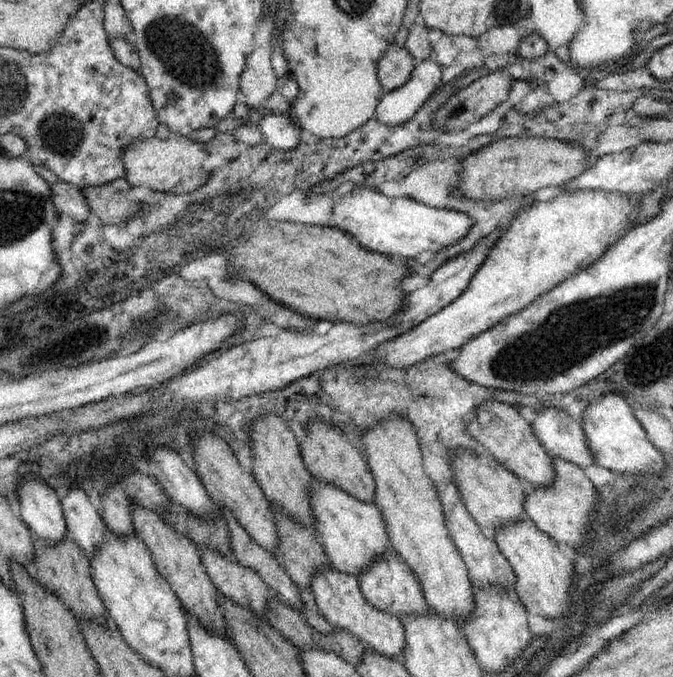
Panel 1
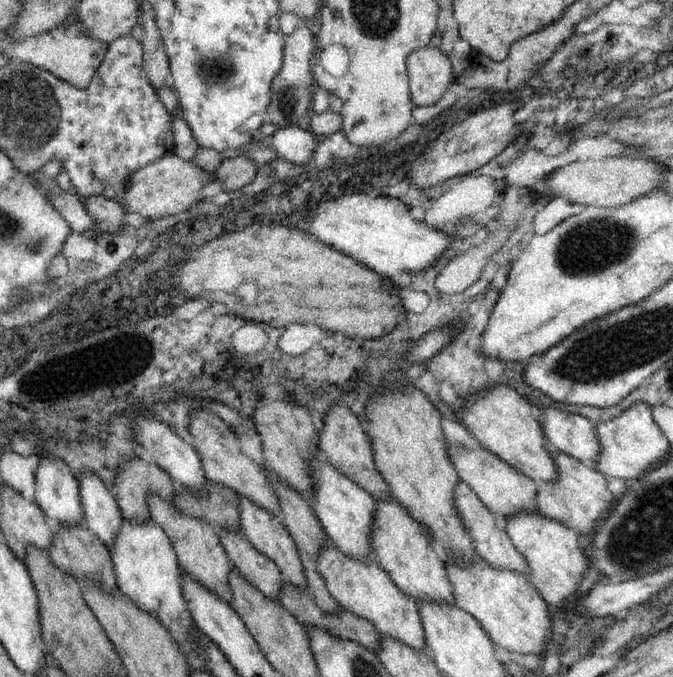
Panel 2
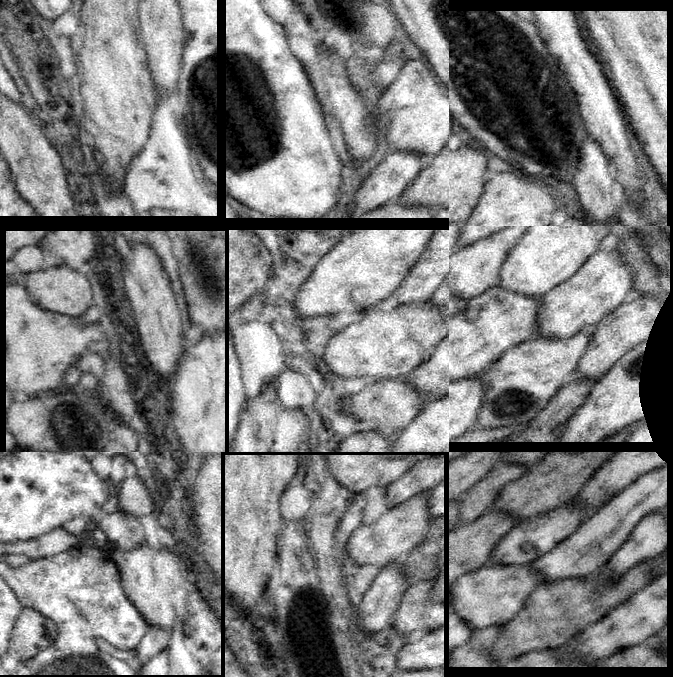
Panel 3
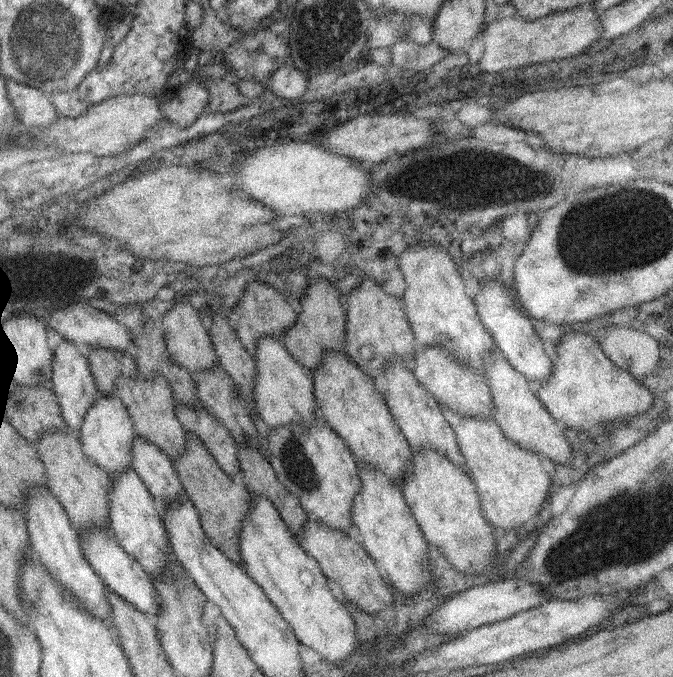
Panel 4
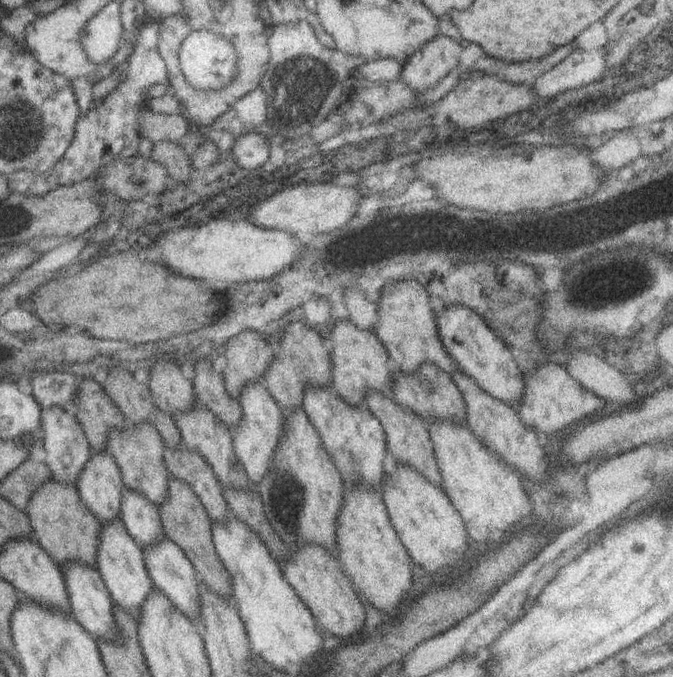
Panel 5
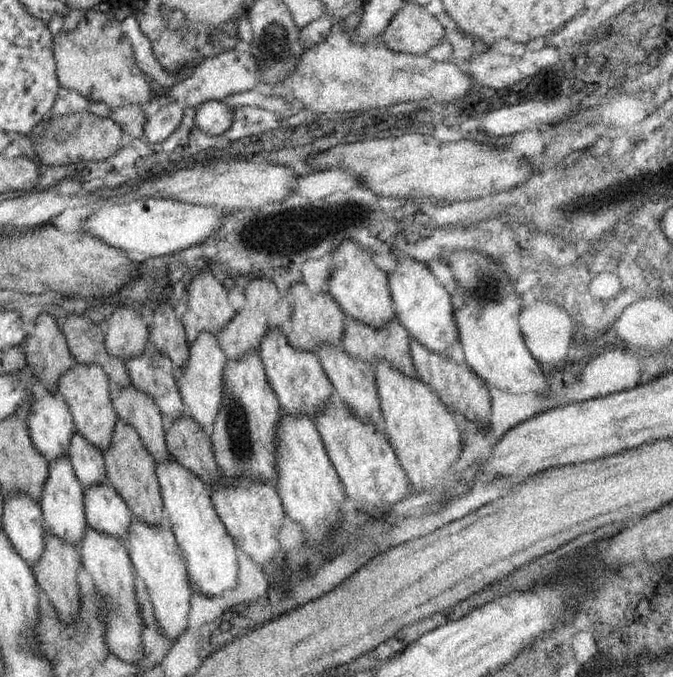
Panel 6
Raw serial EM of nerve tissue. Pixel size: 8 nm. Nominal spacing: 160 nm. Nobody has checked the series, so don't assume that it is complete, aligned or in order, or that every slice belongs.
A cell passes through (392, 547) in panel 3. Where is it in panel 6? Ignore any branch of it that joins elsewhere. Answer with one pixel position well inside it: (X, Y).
(127, 335)

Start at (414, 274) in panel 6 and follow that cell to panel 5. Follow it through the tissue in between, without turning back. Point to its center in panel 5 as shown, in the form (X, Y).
(474, 347)

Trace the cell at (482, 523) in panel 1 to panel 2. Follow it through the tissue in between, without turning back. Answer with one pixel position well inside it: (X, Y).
(504, 491)

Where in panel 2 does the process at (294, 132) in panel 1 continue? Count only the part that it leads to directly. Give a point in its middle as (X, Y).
(293, 144)

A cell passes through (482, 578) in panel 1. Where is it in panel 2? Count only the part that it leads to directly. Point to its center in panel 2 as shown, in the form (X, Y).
(492, 543)

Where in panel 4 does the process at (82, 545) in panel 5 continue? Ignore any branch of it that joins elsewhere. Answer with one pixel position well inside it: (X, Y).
(82, 488)

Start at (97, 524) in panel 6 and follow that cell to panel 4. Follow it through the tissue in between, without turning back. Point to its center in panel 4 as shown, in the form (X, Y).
(271, 641)

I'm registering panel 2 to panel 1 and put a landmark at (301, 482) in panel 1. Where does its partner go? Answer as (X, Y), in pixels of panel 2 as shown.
(337, 502)

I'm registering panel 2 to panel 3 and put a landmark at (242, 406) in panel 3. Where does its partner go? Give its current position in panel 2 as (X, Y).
(316, 261)

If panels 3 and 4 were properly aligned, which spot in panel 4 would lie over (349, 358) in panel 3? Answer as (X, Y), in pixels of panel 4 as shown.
(377, 327)

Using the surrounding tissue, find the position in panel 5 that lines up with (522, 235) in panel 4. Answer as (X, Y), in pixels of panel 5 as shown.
(508, 291)

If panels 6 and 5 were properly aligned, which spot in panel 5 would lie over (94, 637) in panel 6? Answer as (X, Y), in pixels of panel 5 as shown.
(146, 668)

